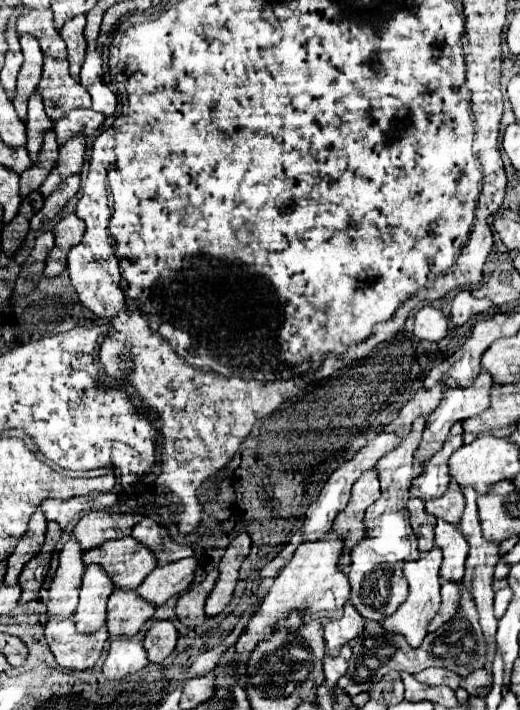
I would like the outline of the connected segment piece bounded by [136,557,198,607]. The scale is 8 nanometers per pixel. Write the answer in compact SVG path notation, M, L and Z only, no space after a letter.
M186 557L180 561L172 561L166 565L158 565L136 589L140 597L150 603L164 605L170 597L186 591L194 579L194 571L198 567L196 557Z

